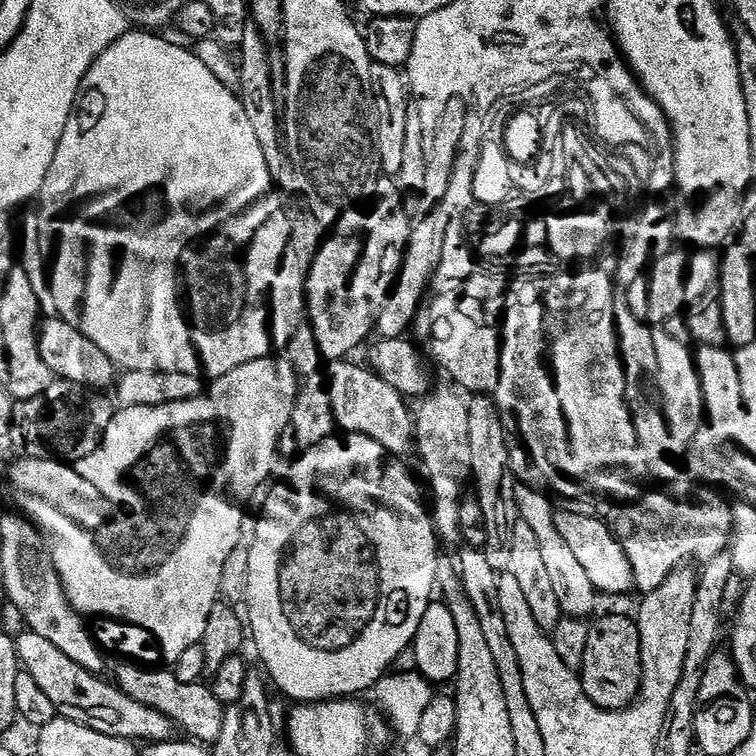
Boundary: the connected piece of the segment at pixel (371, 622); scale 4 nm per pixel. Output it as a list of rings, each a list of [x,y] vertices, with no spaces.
[[[333,434],[328,436],[320,444],[315,444],[306,452],[301,452],[291,461],[292,469],[288,472],[288,481],[285,484],[271,485],[272,493],[268,496],[268,501],[264,504],[264,516],[259,517],[259,526],[257,538],[254,541],[253,549],[250,550],[250,582],[249,582],[249,596],[246,601],[246,624],[250,629],[250,640],[256,643],[256,652],[260,655],[260,660],[264,663],[263,671],[266,673],[267,679],[273,685],[277,684],[286,695],[292,699],[292,702],[323,702],[325,700],[339,700],[341,698],[356,698],[360,695],[367,693],[368,689],[373,688],[376,683],[383,678],[383,676],[393,667],[392,664],[400,655],[409,651],[412,639],[416,636],[418,626],[422,622],[422,614],[426,614],[428,605],[433,603],[434,596],[432,591],[437,591],[438,585],[436,583],[436,571],[438,570],[438,562],[441,557],[436,553],[438,549],[438,537],[436,535],[436,525],[433,523],[429,509],[420,501],[420,488],[416,485],[414,477],[408,473],[408,468],[403,459],[394,457],[391,453],[387,452],[381,444],[374,442],[374,438],[369,436],[362,436],[359,434]]]

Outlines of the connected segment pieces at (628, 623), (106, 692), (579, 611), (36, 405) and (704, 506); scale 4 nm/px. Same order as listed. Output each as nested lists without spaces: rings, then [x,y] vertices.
[[[604,616],[588,630],[586,658],[579,673],[582,692],[593,700],[597,709],[619,712],[627,708],[640,694],[642,650],[635,619],[624,616]]]
[[[24,630],[16,636],[16,649],[20,655],[20,667],[38,682],[39,688],[46,693],[46,698],[54,702],[57,716],[64,716],[70,722],[78,722],[78,726],[90,726],[90,730],[98,730],[98,734],[110,734],[110,738],[122,738],[133,742],[161,744],[173,739],[174,726],[170,718],[150,710],[150,706],[142,706],[142,702],[134,702],[115,683],[108,684],[99,675],[88,672],[62,650],[54,646],[54,642],[46,642],[42,634],[34,634]]]
[[[524,482],[516,485],[516,501],[520,507],[520,518],[525,520],[538,536],[539,549],[542,550],[543,561],[546,562],[555,596],[561,602],[563,615],[568,618],[591,617],[591,612],[596,608],[598,593],[594,582],[590,582],[590,578],[587,577],[586,570],[582,570],[582,565],[578,563],[576,555],[570,551],[569,544],[562,539],[562,534],[558,534],[557,509],[552,508],[547,494],[542,489],[535,488],[532,484],[524,484]]]
[[[56,378],[46,391],[38,394],[38,398],[19,401],[12,409],[12,431],[15,439],[24,443],[23,455],[30,460],[57,460],[59,464],[75,466],[82,458],[94,454],[94,450],[98,450],[103,442],[106,426],[110,426],[114,415],[113,401],[108,401],[104,396],[107,395],[103,391]]]
[[[677,478],[655,490],[645,491],[638,502],[624,506],[629,508],[622,509],[616,516],[616,541],[626,550],[626,558],[630,558],[632,582],[637,593],[658,590],[658,586],[662,586],[676,568],[685,567],[686,562],[705,562],[729,551],[734,536],[729,497],[695,479],[684,479]]]

